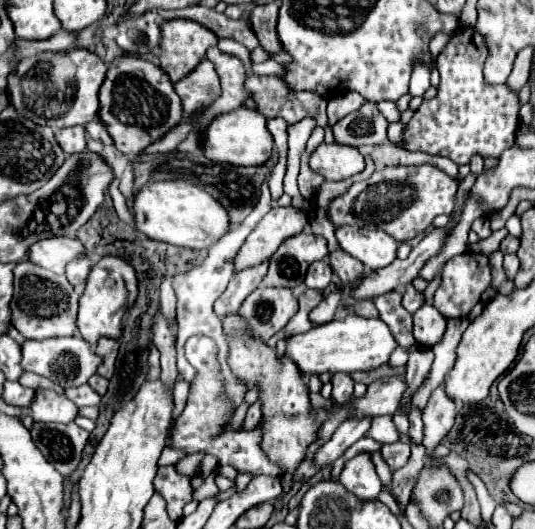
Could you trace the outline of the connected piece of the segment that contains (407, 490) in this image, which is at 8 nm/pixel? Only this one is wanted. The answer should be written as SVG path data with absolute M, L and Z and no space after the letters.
M411 442L409 445L411 445L409 463L393 473L393 495L397 495L397 499L403 505L409 503L409 495L411 495L413 483L415 483L419 471L421 471L423 459L425 459L425 447L423 445L415 445L415 443Z

